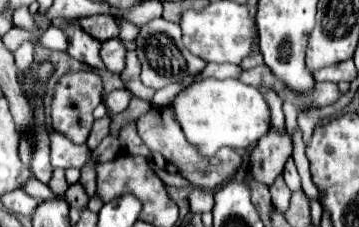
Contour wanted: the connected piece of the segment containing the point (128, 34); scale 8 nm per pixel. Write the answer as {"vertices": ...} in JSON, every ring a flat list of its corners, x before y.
{"vertices":[[116,19,117,23,119,23,120,33,119,36,122,40,126,41,134,41,139,33,139,29,123,19]]}

